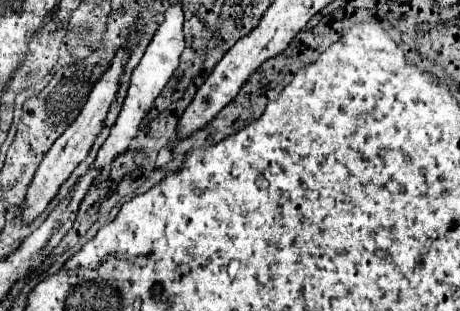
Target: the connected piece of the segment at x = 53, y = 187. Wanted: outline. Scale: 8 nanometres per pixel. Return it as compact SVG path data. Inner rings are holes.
M125 48L117 52L117 56L113 58L111 68L109 68L109 70L99 78L99 82L93 86L93 90L91 90L91 94L89 94L89 100L85 102L81 114L77 116L77 120L55 140L55 144L51 146L51 150L49 150L47 156L43 158L39 170L35 172L33 182L31 182L31 186L29 186L27 198L25 198L25 208L23 208L23 220L25 220L25 222L35 220L35 218L47 208L49 200L57 194L59 186L69 178L69 174L75 170L75 166L87 156L87 152L89 152L89 148L91 148L95 136L99 134L99 130L101 130L101 126L103 126L103 120L105 120L105 116L107 116L107 110L109 110L111 102L115 100L115 94L117 94L117 90L119 90L119 76L121 76L121 72L123 72L123 58L125 58L125 56L127 56L127 50L125 50Z

